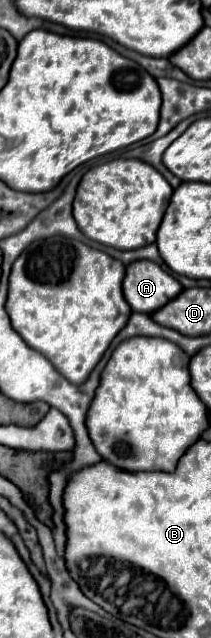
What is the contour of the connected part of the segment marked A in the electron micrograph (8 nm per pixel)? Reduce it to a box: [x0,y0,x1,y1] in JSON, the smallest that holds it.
[123,260,181,314]

